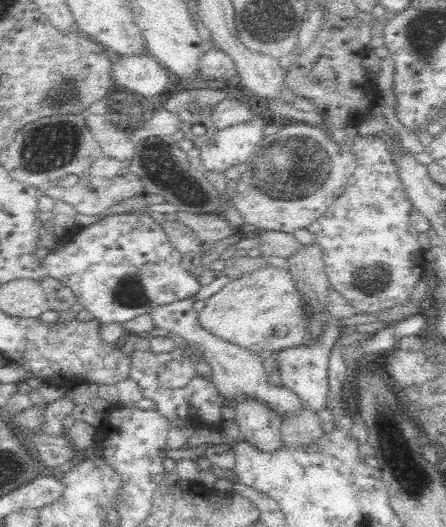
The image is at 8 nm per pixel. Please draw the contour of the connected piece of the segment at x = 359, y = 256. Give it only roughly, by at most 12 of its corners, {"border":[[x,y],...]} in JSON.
{"border":[[385,142],[308,229],[356,316],[424,275],[413,204]]}

